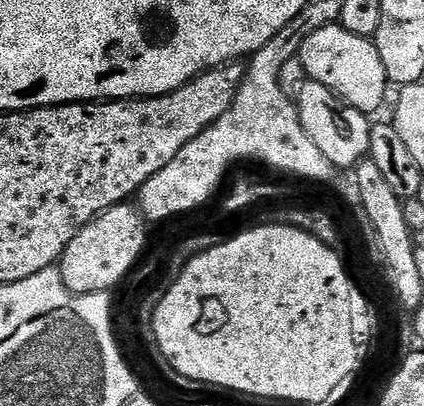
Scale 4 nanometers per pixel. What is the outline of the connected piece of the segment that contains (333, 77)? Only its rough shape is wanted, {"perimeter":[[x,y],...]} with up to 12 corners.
{"perimeter":[[337,23],[304,39],[309,80],[374,115],[388,90],[371,38]]}

